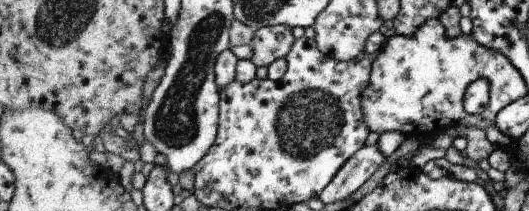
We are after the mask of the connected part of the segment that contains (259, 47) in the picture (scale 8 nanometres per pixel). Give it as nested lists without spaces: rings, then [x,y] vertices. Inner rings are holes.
[[[290,26],[263,27],[252,40],[252,61],[257,66],[271,66],[276,60],[286,58],[296,40]]]

